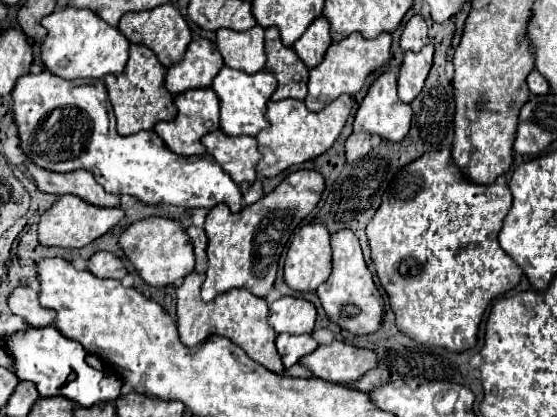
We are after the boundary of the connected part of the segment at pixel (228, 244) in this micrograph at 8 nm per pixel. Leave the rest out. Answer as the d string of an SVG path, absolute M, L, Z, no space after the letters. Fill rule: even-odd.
M301 169L285 177L279 187L265 195L255 205L245 207L241 213L231 213L227 205L217 205L207 213L205 233L207 233L207 261L209 267L205 271L205 283L201 289L201 297L205 303L213 301L217 295L229 289L249 289L257 297L267 297L273 289L279 257L283 253L285 243L295 231L295 221L307 217L313 207L319 203L323 193L323 177L317 171Z

